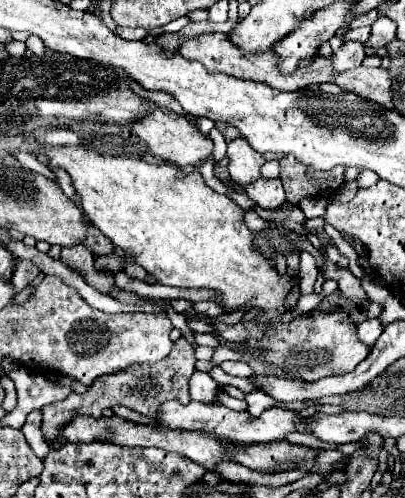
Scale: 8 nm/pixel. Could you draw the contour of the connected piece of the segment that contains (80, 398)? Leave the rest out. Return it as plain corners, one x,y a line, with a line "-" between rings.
179,337
173,343
173,351
157,361
157,363
143,363
143,365
131,365
123,371
111,373
111,375
101,375
91,387
87,387
85,393
71,393
67,395
63,401
51,403
43,407
43,435
55,435
55,431
59,431
59,427
63,427
63,421
71,421
71,417
75,413
83,413
83,415
91,415
91,417
101,417
103,409
107,407
115,407
115,405
123,405
129,407
145,417
155,419
159,405
163,405
165,401
179,401
179,403
189,403
191,395
189,395
189,377
195,371
195,355
193,355
193,345
185,339

